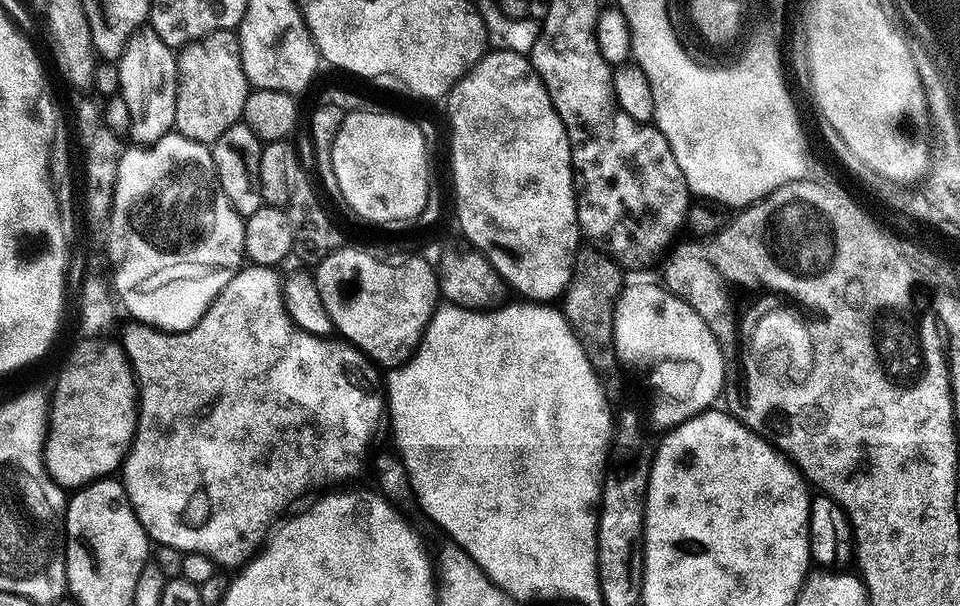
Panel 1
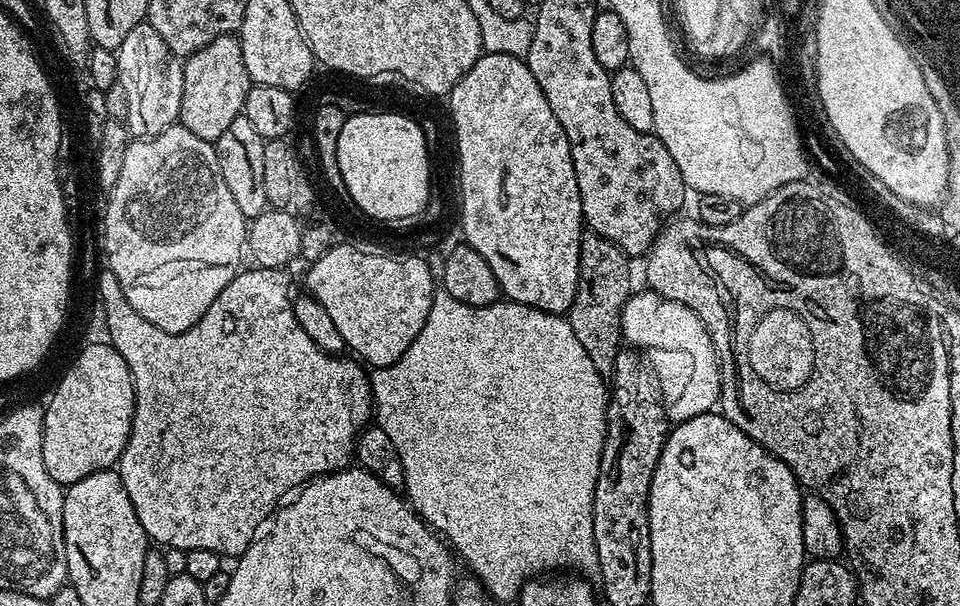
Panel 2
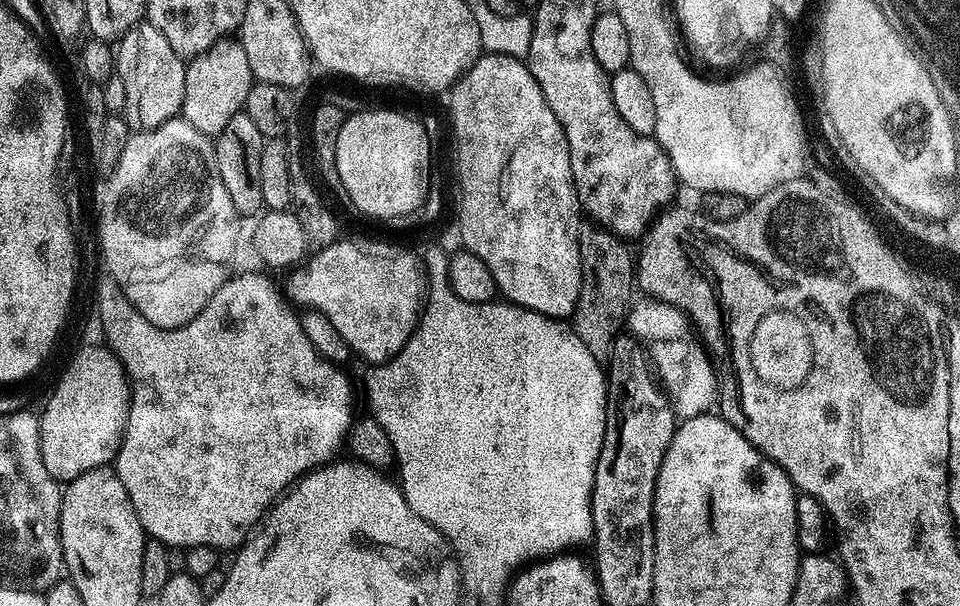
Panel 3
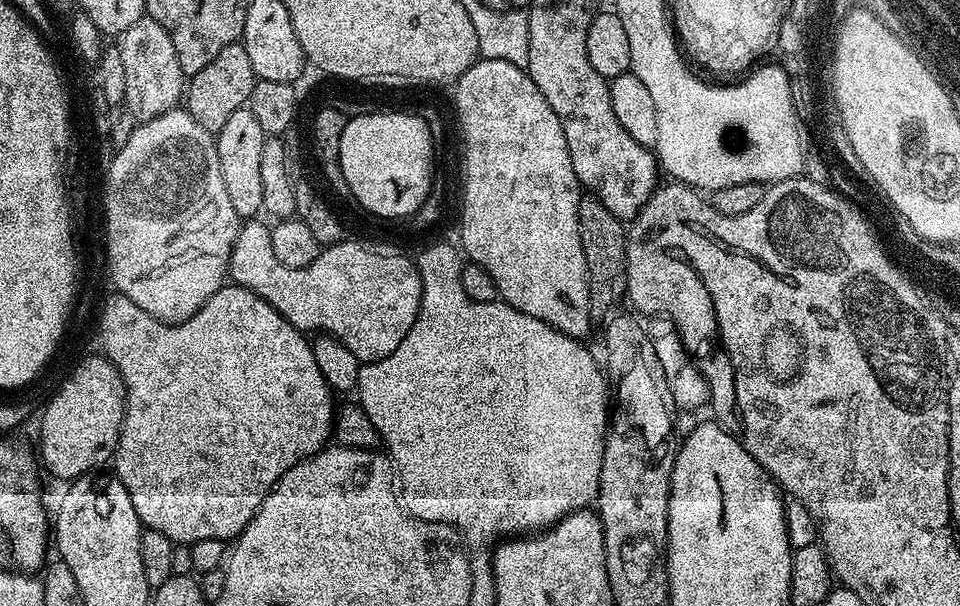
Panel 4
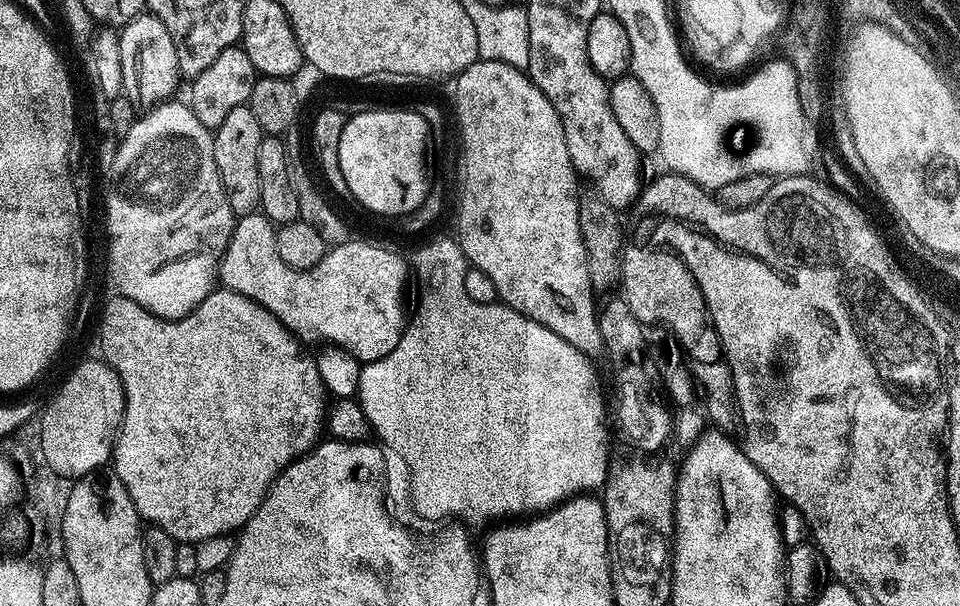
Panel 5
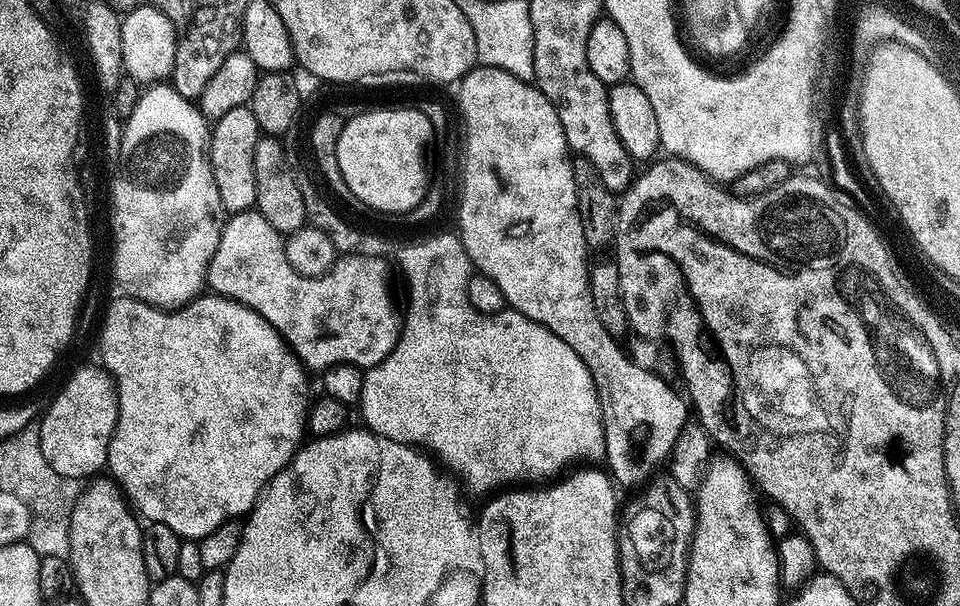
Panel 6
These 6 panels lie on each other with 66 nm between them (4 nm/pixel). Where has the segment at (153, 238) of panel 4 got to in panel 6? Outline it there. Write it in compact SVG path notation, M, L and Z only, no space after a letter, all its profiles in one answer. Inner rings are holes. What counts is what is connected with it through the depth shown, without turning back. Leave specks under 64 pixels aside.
M157 82L141 91L134 110L123 121L122 129L120 161L117 164L117 174L115 175L116 272L120 289L124 291L124 295L135 293L135 300L153 304L155 308L161 310L182 308L201 295L208 279L208 263L210 258L214 258L214 250L218 250L220 241L222 209L218 198L218 186L214 182L214 170L210 166L208 157L209 121L204 119L199 107L193 101L182 98L182 94L178 94L178 90L174 90L171 83Z

